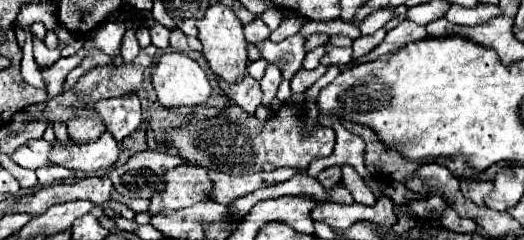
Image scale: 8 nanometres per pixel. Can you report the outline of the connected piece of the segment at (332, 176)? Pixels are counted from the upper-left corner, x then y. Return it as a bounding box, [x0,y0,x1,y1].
[317,165,341,187]

